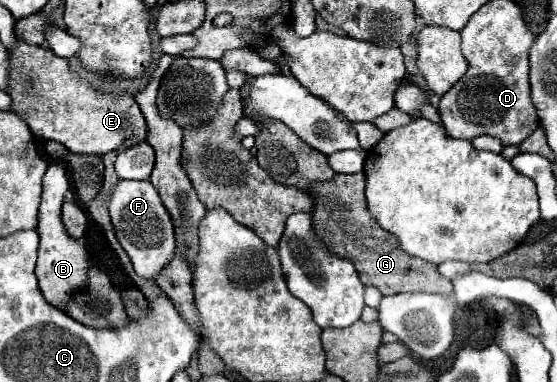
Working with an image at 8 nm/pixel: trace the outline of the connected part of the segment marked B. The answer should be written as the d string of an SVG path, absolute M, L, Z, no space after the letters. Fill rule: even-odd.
M52 162L50 168L44 174L44 192L42 192L42 204L40 204L40 220L38 220L38 234L40 234L40 250L38 250L38 264L36 264L36 276L40 282L40 290L46 296L48 302L52 302L58 308L64 308L68 298L70 298L70 290L80 290L86 286L86 268L88 268L88 260L86 260L86 252L84 252L84 244L80 244L78 240L70 238L66 234L66 228L62 226L62 218L60 218L60 210L64 204L64 196L70 188L68 182L68 174L66 174L66 166L64 162Z

